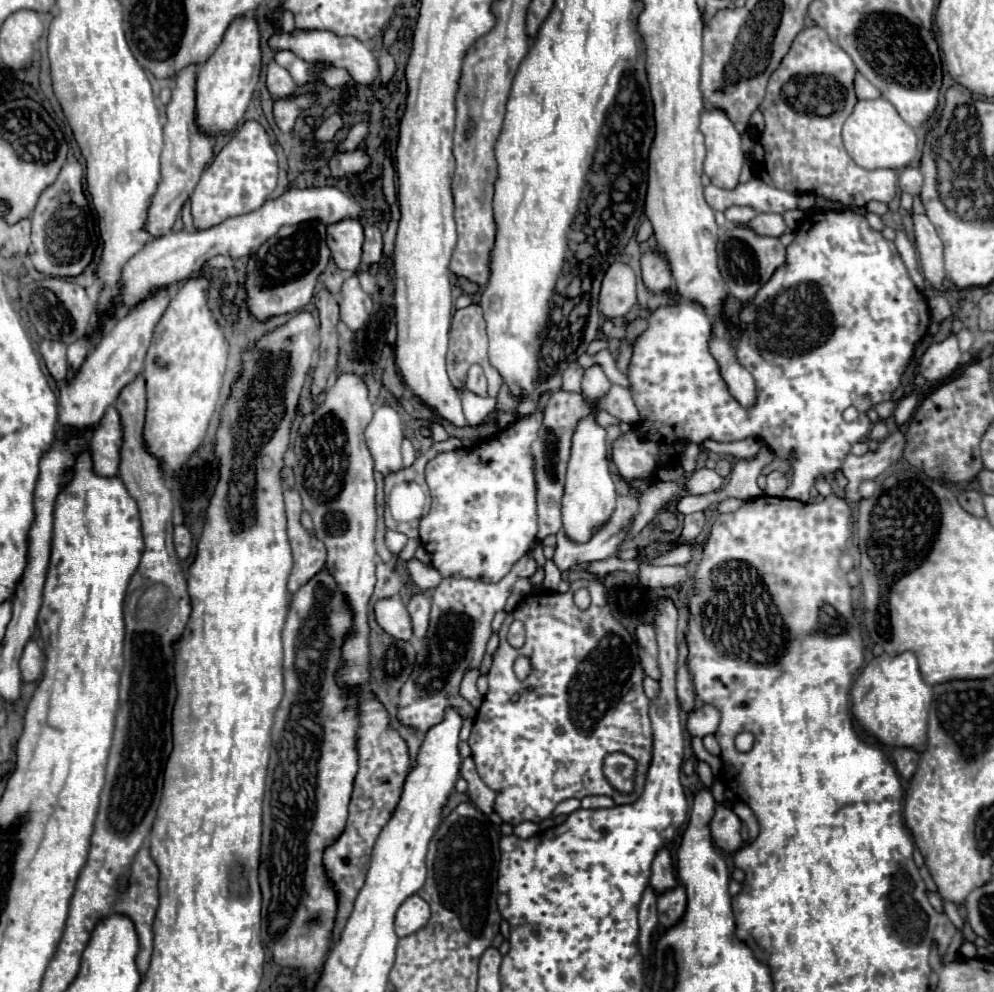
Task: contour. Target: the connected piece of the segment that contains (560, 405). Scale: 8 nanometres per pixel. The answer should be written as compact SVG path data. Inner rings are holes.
M556 391L550 395L544 407L544 421L538 431L536 441L532 443L532 457L534 457L534 475L536 475L536 503L538 503L538 543L546 539L550 533L560 531L562 517L560 517L560 503L564 493L564 475L566 465L570 459L570 443L572 433L576 429L578 419L590 413L590 405L578 395L568 391Z

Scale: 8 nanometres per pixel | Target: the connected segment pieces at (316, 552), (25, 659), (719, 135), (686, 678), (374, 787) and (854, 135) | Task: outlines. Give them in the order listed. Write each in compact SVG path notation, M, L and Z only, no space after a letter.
M294 489L284 491L286 501L286 515L288 515L288 539L292 545L294 555L294 569L288 581L288 591L294 593L300 585L312 579L326 563L324 543L316 539L312 531L306 531L300 523L302 513L302 499Z
M28 641L24 647L24 653L20 657L20 671L22 671L22 679L26 683L36 681L42 675L44 669L44 655L42 649L36 641Z
M720 109L702 111L700 131L706 137L704 173L710 177L712 185L734 189L744 165L740 133Z
M686 641L680 643L680 655L678 655L678 675L676 675L676 691L678 691L678 701L680 701L680 709L684 713L690 713L696 707L696 695L694 695L694 685L692 685L692 677L686 669L686 655L688 655L688 647Z
M360 693L360 729L358 729L358 753L360 753L360 769L354 783L354 793L350 801L350 815L344 833L336 843L332 843L324 853L324 865L328 871L328 877L336 883L338 891L338 915L336 915L336 927L334 927L334 939L340 937L340 931L346 923L346 919L352 913L354 901L358 891L364 885L368 867L370 867L370 853L372 845L382 831L382 827L388 823L392 811L396 809L396 803L402 793L404 779L410 771L410 757L408 747L404 739L388 729L388 713L384 711L384 705L376 699L366 699L364 693Z
M884 97L858 101L854 111L844 123L842 141L848 155L864 169L902 169L914 161L918 153L918 137L904 119L900 119L898 111Z

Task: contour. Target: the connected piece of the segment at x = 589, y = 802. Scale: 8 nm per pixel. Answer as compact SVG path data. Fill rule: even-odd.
M592 795L592 797L584 797L582 799L582 807L584 809L598 809L598 807L614 807L614 801L610 797L598 797L598 795Z

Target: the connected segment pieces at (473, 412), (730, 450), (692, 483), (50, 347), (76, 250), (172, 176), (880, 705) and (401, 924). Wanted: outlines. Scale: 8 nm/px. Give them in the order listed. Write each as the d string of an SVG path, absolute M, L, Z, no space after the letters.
M468 389L462 391L462 407L464 407L464 415L466 415L466 421L468 425L476 427L484 421L488 421L490 412L496 405L496 399L482 399L474 393L470 393Z
M706 439L704 447L712 449L714 453L720 453L720 455L734 455L738 459L752 459L760 451L760 441L756 441L756 439L742 439L742 441L720 443L720 441Z
M702 467L702 469L696 469L692 473L692 477L690 475L686 477L684 491L690 495L706 495L706 493L718 491L722 487L722 483L724 483L724 479L716 471Z
M44 339L40 343L40 355L46 363L46 369L50 371L50 375L60 381L66 379L68 375L68 363L66 363L66 345L60 341L52 341L52 339Z
M78 161L66 163L58 179L40 195L32 213L32 245L28 249L30 263L44 275L76 277L92 261L98 241L98 221L82 191L82 165Z
M190 65L182 69L174 77L174 89L172 89L172 101L166 105L166 125L164 125L164 151L162 151L162 181L158 185L156 195L152 197L150 209L148 209L148 221L146 231L150 235L162 235L168 233L180 215L180 209L186 199L190 199L202 171L212 161L212 137L198 131L194 123L194 107L196 107L196 67Z
M900 653L896 657L874 657L860 673L852 687L852 715L860 729L874 735L888 747L912 747L922 753L926 749L926 721L932 703L932 687L924 683L914 653Z
M410 895L396 913L396 935L406 937L424 927L430 919L430 907L420 895Z

